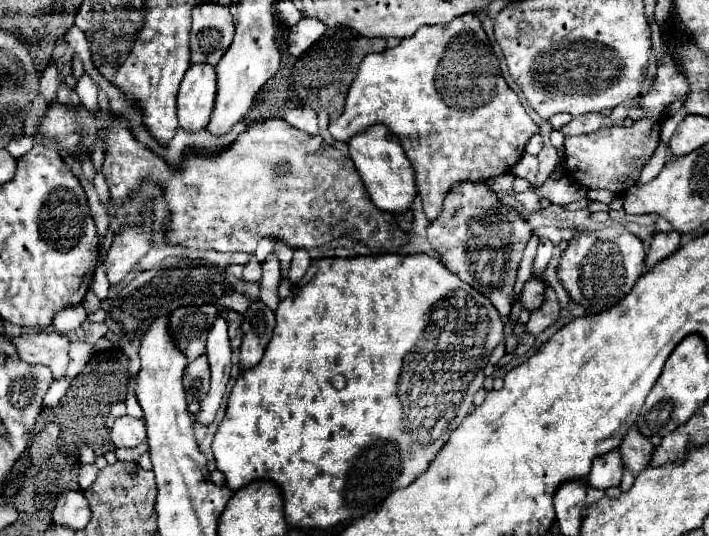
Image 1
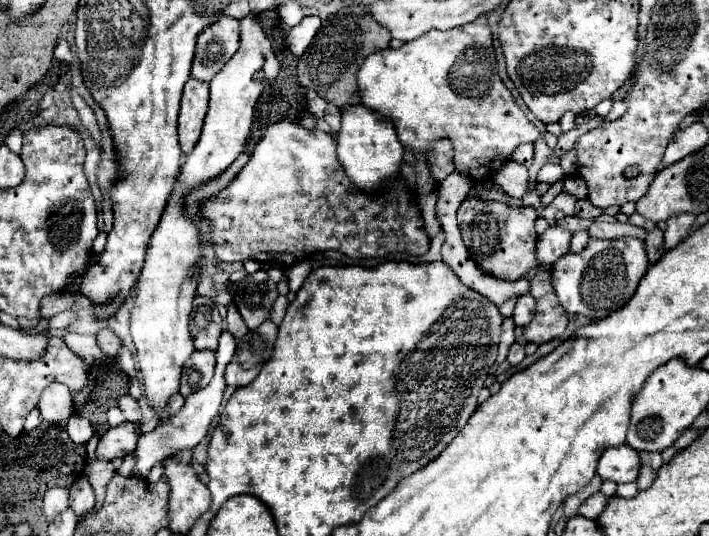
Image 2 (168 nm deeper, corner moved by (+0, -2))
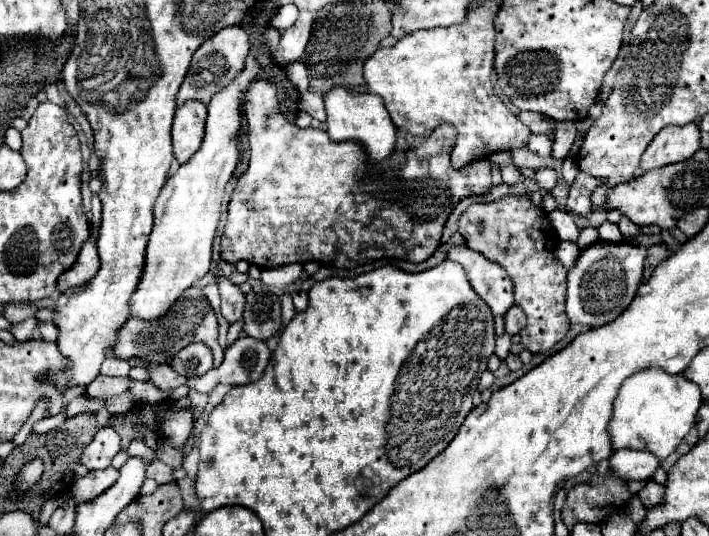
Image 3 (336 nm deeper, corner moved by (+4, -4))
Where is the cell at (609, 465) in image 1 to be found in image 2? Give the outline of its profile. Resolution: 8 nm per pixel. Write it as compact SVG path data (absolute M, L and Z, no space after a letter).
M628 444L610 448L602 454L596 472L602 476L602 480L614 480L618 484L636 482L640 472L640 454Z

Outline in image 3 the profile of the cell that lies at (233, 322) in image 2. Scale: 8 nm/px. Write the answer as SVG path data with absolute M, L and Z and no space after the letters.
M218 280L220 284L220 296L222 296L222 316L228 320L228 324L234 324L242 318L244 312L244 294L238 286L230 284L230 280Z

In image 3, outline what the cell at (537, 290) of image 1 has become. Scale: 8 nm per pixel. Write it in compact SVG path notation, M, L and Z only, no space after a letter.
M512 306L504 314L504 320L506 320L506 332L508 334L518 334L526 326L526 314L522 312L520 306Z

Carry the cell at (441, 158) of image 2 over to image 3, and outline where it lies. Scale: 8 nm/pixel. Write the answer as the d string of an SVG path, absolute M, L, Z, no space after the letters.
M256 80L250 84L250 88L246 90L246 98L244 98L244 118L246 118L246 128L248 128L248 140L250 140L250 166L248 170L240 176L238 186L232 192L230 204L228 204L228 216L226 216L226 226L224 226L224 234L220 240L220 256L224 262L228 264L236 264L240 260L246 260L250 264L256 264L260 268L278 268L284 264L292 264L292 262L310 262L310 260L318 260L324 262L326 266L334 266L334 268L354 268L358 264L366 264L378 258L404 258L408 262L424 262L430 254L434 254L434 250L440 246L440 236L442 236L442 226L448 218L448 214L452 212L452 208L458 204L460 198L472 196L472 194L486 194L492 188L492 176L490 176L490 162L488 160L478 160L468 164L466 168L454 170L450 166L450 154L454 148L454 128L452 126L438 126L434 130L434 134L430 134L418 148L412 148L408 152L400 154L392 154L390 158L386 158L384 162L380 162L380 170L376 164L376 174L374 170L370 170L370 162L362 150L362 146L358 146L356 142L330 142L328 134L324 130L314 130L314 128L298 128L296 124L290 124L286 120L284 114L280 114L279 100L276 98L276 88L272 86L272 82L268 80Z

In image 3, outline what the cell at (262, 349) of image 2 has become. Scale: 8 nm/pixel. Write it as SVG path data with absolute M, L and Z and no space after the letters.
M240 336L224 354L220 368L212 368L202 378L190 378L188 388L196 392L210 394L218 384L242 386L254 382L262 376L264 368L270 362L270 350L264 340L250 336Z

